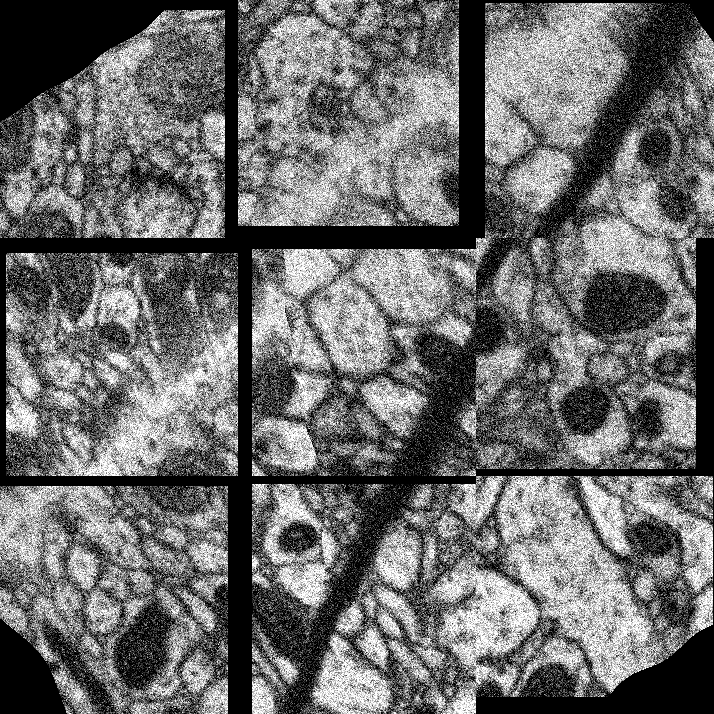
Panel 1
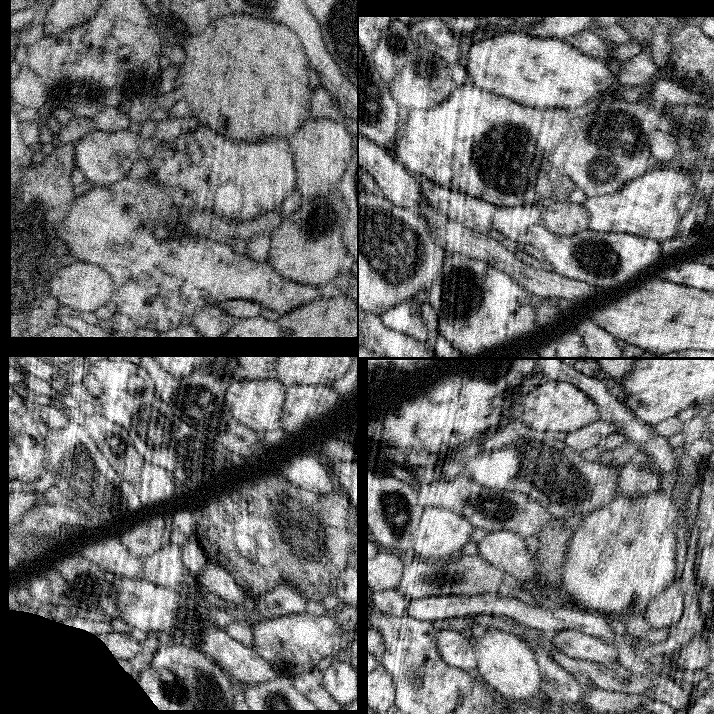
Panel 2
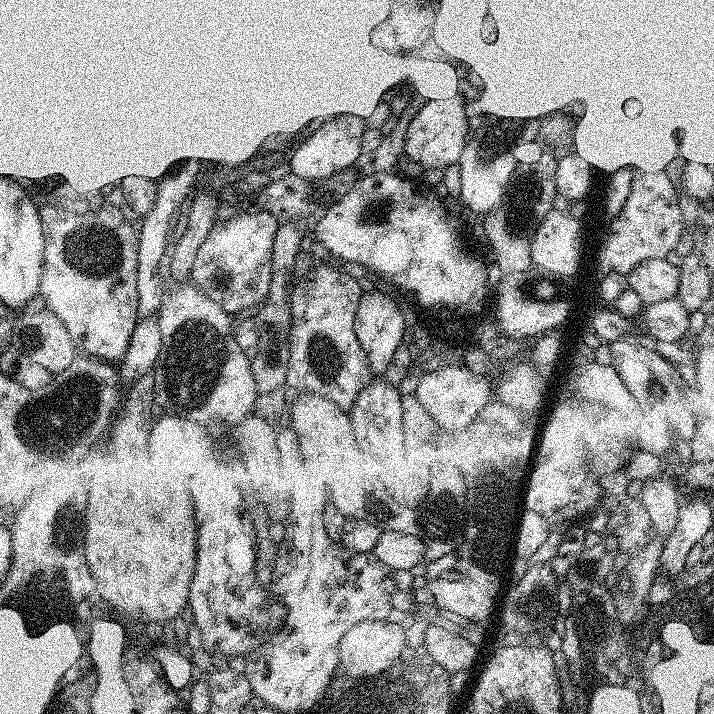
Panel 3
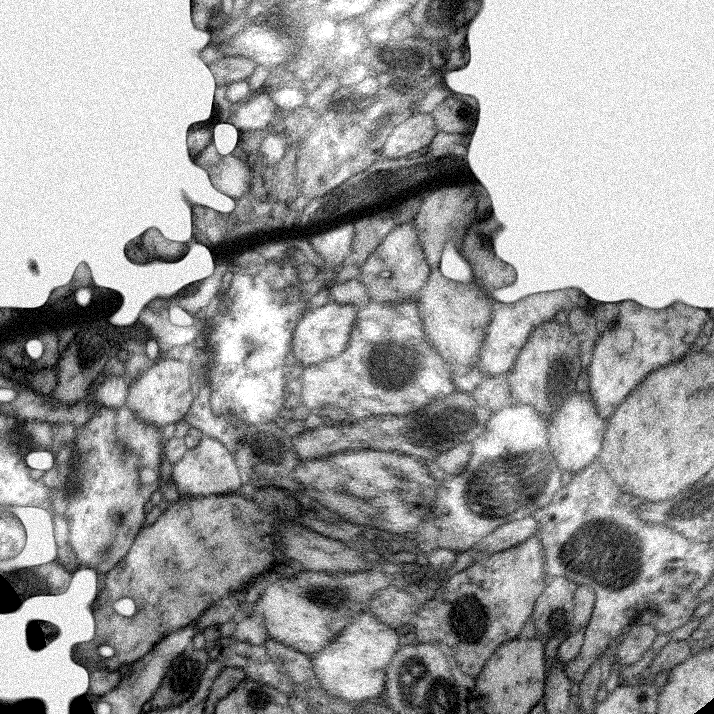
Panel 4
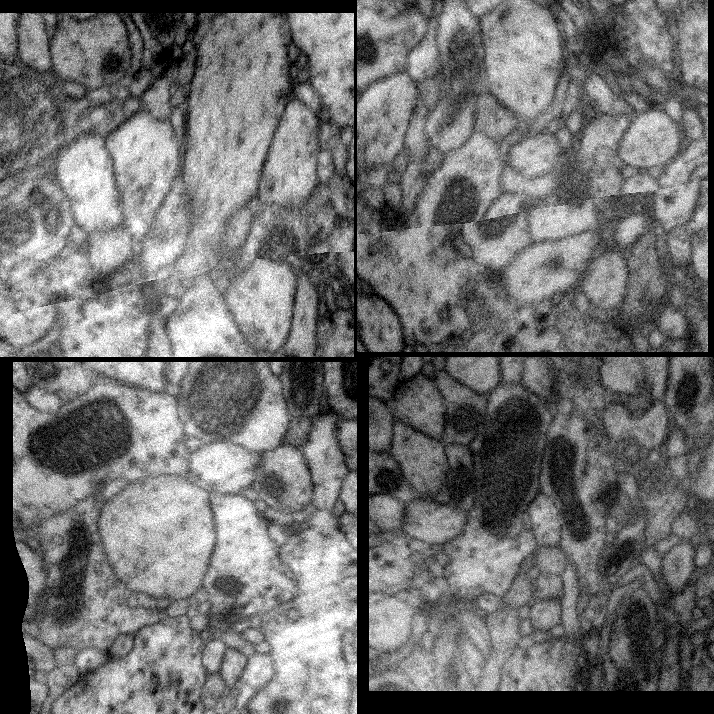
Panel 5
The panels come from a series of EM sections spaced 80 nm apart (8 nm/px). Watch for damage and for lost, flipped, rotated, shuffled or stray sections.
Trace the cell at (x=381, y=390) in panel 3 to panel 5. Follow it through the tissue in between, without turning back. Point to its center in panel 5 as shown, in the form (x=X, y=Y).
(x=421, y=405)

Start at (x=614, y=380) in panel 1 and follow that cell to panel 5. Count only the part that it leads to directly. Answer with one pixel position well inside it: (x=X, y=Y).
(x=110, y=250)

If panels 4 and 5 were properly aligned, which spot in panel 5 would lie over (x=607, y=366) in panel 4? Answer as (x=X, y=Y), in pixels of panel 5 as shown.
(x=241, y=513)

